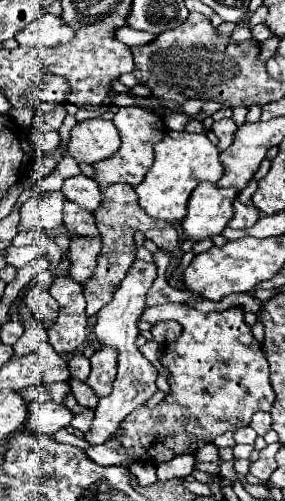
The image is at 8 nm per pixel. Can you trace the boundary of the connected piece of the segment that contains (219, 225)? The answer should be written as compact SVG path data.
M197 185L195 193L191 193L191 197L189 197L187 215L185 215L183 223L181 223L183 235L187 237L185 241L181 241L183 251L191 251L191 247L197 241L203 241L203 239L211 239L215 235L221 235L223 229L227 227L229 219L233 217L233 201L235 199L237 199L235 189L219 189L215 185Z

